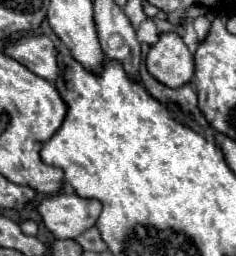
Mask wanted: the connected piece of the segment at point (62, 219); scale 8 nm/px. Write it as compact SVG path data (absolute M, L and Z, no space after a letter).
M76 193L52 195L36 205L46 229L56 239L76 239L94 227L102 205L94 199L82 199Z

